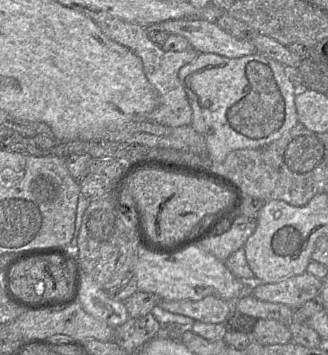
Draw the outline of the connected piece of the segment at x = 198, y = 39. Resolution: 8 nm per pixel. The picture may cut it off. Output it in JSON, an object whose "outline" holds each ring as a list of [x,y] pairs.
{"outline":[[[174,19],[161,22],[168,34],[183,36],[198,53],[213,53],[238,58],[257,53],[251,40],[239,40],[215,22],[198,19]]]}

